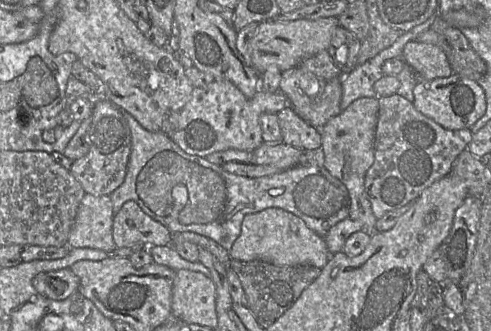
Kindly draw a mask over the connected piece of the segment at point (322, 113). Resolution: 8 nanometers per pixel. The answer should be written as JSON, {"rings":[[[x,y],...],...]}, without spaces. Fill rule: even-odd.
{"rings":[[[341,77],[326,81],[321,96],[306,108],[293,108],[296,114],[317,129],[321,129],[329,119],[341,112]]]}

